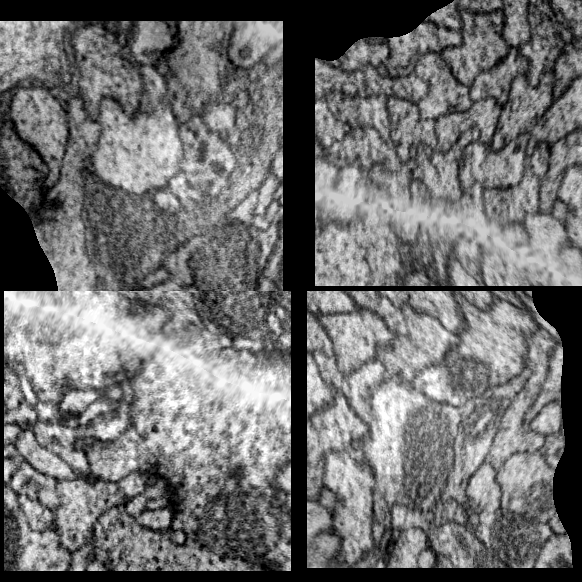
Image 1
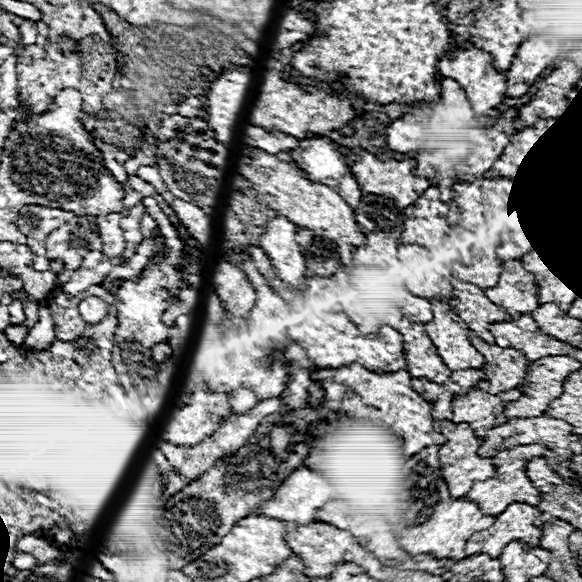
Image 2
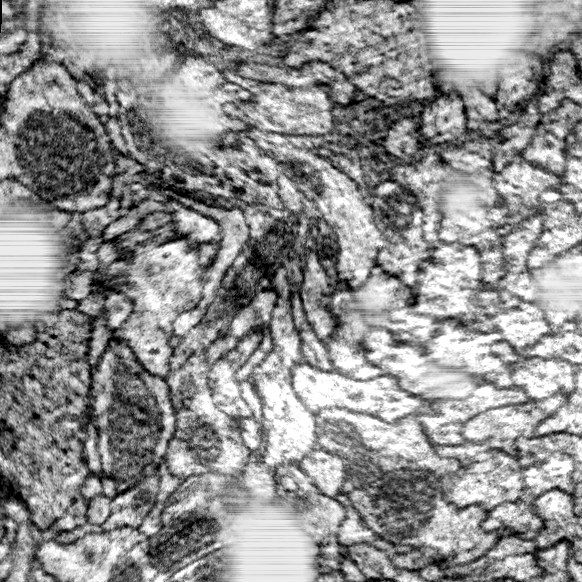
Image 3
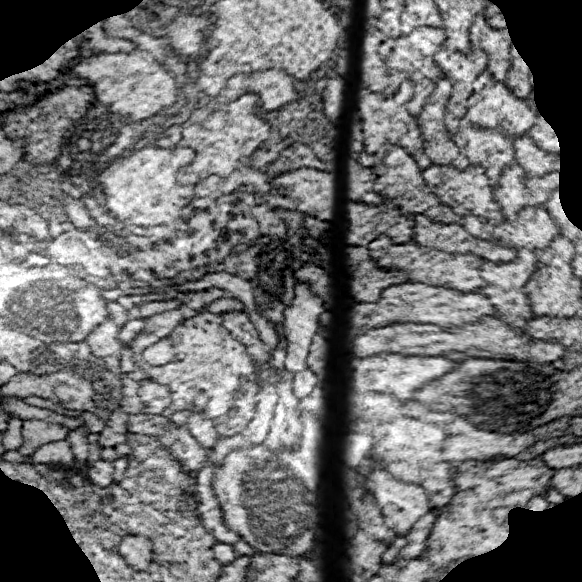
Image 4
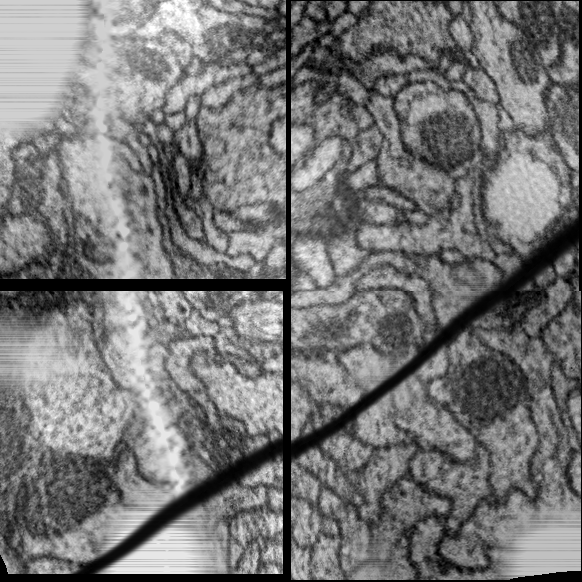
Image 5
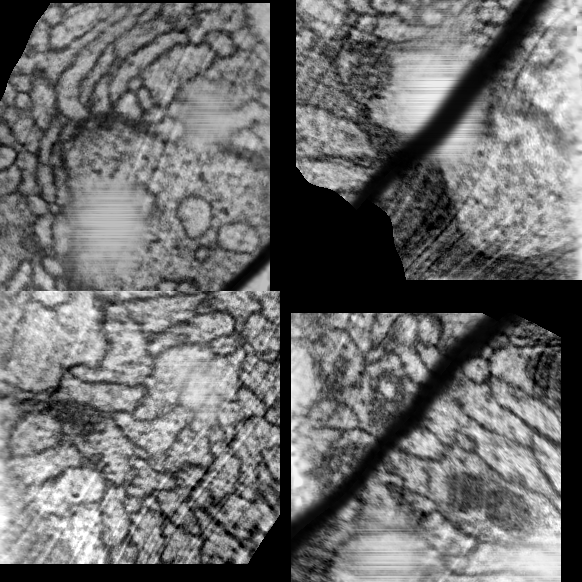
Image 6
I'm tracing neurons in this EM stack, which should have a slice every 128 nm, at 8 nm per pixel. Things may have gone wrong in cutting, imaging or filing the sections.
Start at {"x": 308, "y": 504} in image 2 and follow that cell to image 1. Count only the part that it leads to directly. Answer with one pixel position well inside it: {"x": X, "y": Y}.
{"x": 482, "y": 484}

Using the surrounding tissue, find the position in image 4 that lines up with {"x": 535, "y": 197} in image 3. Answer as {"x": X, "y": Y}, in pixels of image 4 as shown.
{"x": 421, "y": 69}

